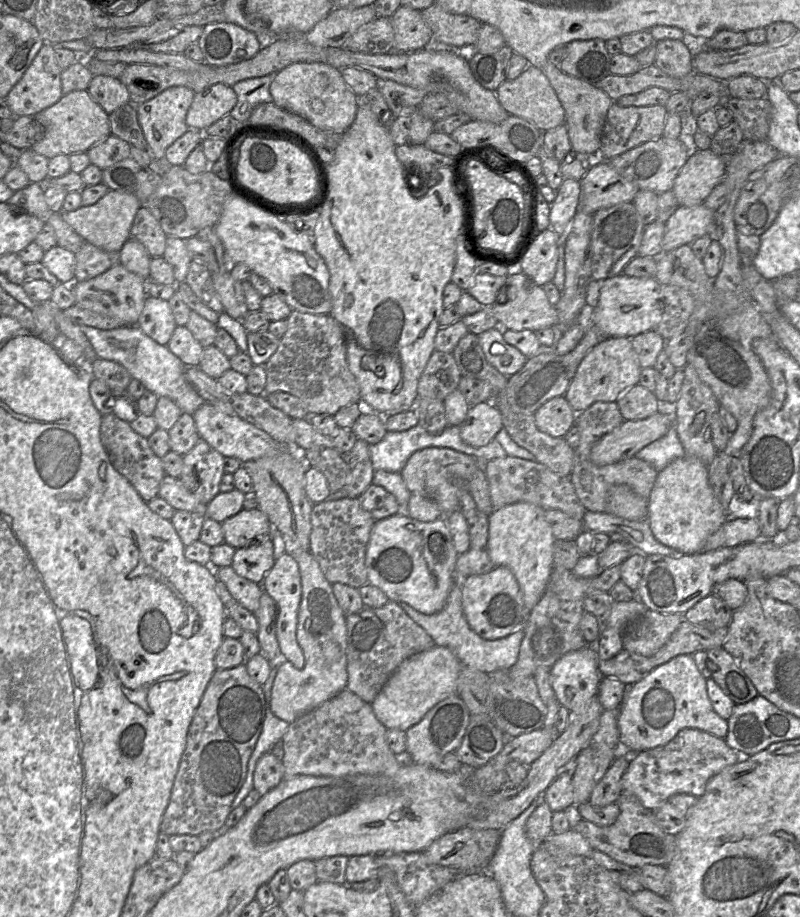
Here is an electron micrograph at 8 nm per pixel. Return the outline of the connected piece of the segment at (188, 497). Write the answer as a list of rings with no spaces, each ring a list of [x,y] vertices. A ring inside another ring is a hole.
[[[166,475],[160,484],[158,495],[175,510],[206,514],[207,504],[199,501],[178,478]]]

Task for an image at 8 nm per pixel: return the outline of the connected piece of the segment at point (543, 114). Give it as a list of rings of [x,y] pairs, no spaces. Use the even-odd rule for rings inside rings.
[[[535,66],[527,68],[514,80],[505,80],[495,91],[501,106],[509,115],[523,118],[542,132],[565,124],[565,110],[546,75]]]

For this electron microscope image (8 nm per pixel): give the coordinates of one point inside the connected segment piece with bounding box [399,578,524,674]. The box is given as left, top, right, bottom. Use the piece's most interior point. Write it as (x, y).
(449, 628)

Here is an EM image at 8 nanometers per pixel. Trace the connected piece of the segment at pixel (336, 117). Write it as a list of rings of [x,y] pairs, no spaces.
[[[322,62],[294,63],[277,72],[270,85],[273,103],[323,130],[344,134],[353,124],[359,97],[344,81],[341,70]]]

